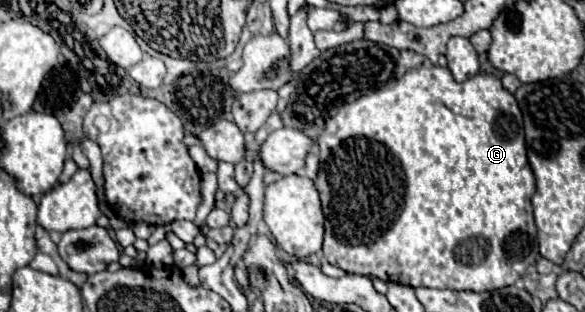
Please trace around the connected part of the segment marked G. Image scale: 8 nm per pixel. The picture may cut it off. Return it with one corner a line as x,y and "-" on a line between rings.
419,66
419,68
413,68
409,70
407,74
403,74
393,86
387,86
387,88
381,88
377,92
371,92
367,96
361,96
357,98
355,102
351,104
343,104
341,106
341,112
337,112
337,116
329,118
327,124
325,124
325,130
319,134
319,176
315,180
315,186
321,194
321,202
323,202
323,212
325,212
325,242
323,242
323,254
325,258
333,264
333,266
339,266
343,268
345,272
349,274
373,274
385,282
399,282
399,284
407,284
407,286
427,286
427,288
449,288
449,290
469,290
469,292
489,292
489,290
497,290
497,288
505,288
505,286
511,286
515,284
523,274
525,270
537,262
539,258
539,242
537,242
537,228
535,228
535,222
533,222
533,206
531,206
531,196
535,194
535,176
533,176
533,170
529,166
529,160
527,160
527,148
525,148
525,132
523,132
523,114
519,110
519,104
515,100
513,94
509,94
503,86
501,86
501,80
495,78
493,74
475,74
473,78
465,80
465,82
455,82
453,80
453,74
449,72
449,68
441,68
441,66

